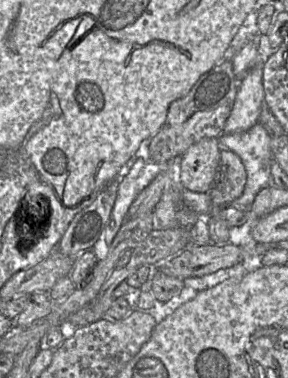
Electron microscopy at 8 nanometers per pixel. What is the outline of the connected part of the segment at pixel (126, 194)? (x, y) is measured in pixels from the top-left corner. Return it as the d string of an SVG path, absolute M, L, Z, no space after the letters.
M138 158L128 174L119 183L117 198L115 200L110 218L104 229L104 238L110 247L116 234L127 220L127 213L136 197L159 175L160 171L166 171L166 166L159 166Z

